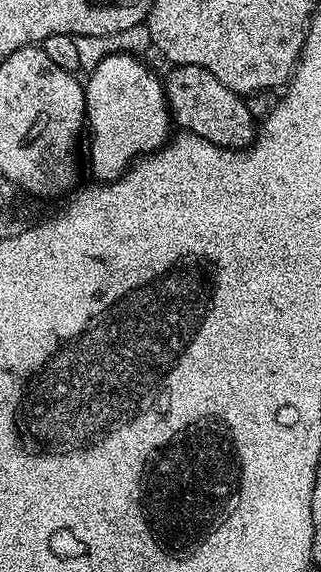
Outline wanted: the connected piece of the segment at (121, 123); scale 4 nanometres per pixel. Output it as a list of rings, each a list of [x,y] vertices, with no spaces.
[[[118,51],[112,55],[105,57],[105,59],[93,70],[89,72],[85,80],[85,91],[87,93],[87,119],[85,121],[86,127],[89,129],[89,136],[91,132],[91,172],[96,176],[96,181],[110,182],[118,180],[136,160],[148,156],[151,152],[156,152],[157,149],[164,147],[172,139],[173,121],[171,118],[171,109],[167,107],[167,94],[165,91],[164,81],[161,76],[158,76],[153,69],[147,64],[142,64],[140,57],[135,54],[128,54],[124,51]]]

